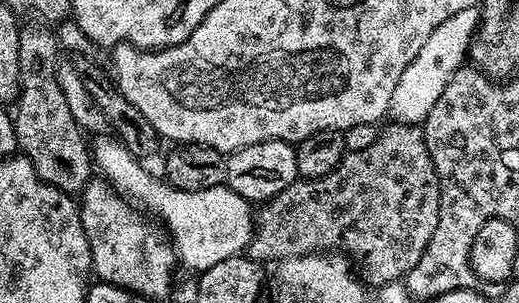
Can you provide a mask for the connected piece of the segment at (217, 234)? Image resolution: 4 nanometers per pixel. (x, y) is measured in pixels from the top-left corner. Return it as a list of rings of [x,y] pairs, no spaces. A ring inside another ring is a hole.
[[[110,134],[99,135],[93,141],[92,160],[97,171],[98,168],[102,171],[99,173],[110,181],[110,185],[121,196],[125,196],[131,204],[141,206],[151,217],[161,221],[176,249],[177,259],[181,263],[183,260],[188,267],[195,268],[195,273],[204,273],[216,266],[216,262],[224,262],[224,258],[239,255],[250,243],[256,216],[253,211],[250,213],[251,201],[240,198],[240,194],[236,194],[232,189],[223,186],[181,192],[166,183],[165,179],[158,177],[157,180],[145,168],[146,164],[141,159],[132,155],[119,139]]]

